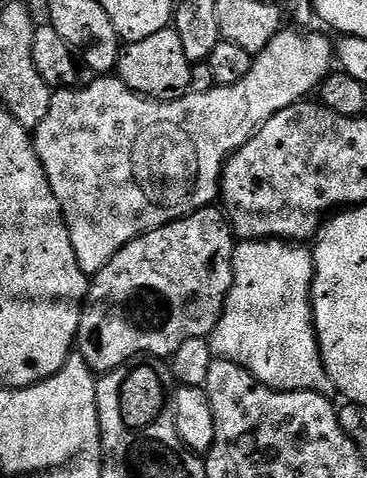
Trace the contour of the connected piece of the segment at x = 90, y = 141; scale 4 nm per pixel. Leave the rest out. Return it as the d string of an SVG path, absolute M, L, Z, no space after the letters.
M282 28L281 32L275 35L275 39L271 39L271 43L267 43L267 47L263 47L263 51L254 56L251 71L247 71L247 75L243 75L243 79L239 79L239 83L213 85L208 87L209 89L203 90L202 93L190 91L177 101L151 101L147 97L142 97L140 93L132 93L116 75L101 75L93 79L90 85L85 83L80 87L59 89L54 92L51 107L47 107L47 116L43 118L43 123L39 123L37 129L32 130L31 136L35 151L43 163L47 183L51 183L51 191L55 195L55 199L59 199L61 214L67 223L67 231L71 235L71 247L75 247L75 259L79 259L79 267L83 267L83 271L87 275L96 275L99 271L103 271L103 267L107 267L107 263L111 263L111 259L120 249L127 247L142 233L150 233L167 223L178 221L180 217L194 213L197 209L212 206L218 200L221 192L221 173L225 170L225 163L232 157L234 151L243 147L243 143L250 141L259 131L259 127L263 127L263 123L267 123L267 119L271 119L271 115L275 115L299 101L306 100L310 96L309 92L312 89L314 92L320 86L322 79L329 76L335 65L334 42L332 40L329 42L321 33L309 33L313 31L292 28Z

